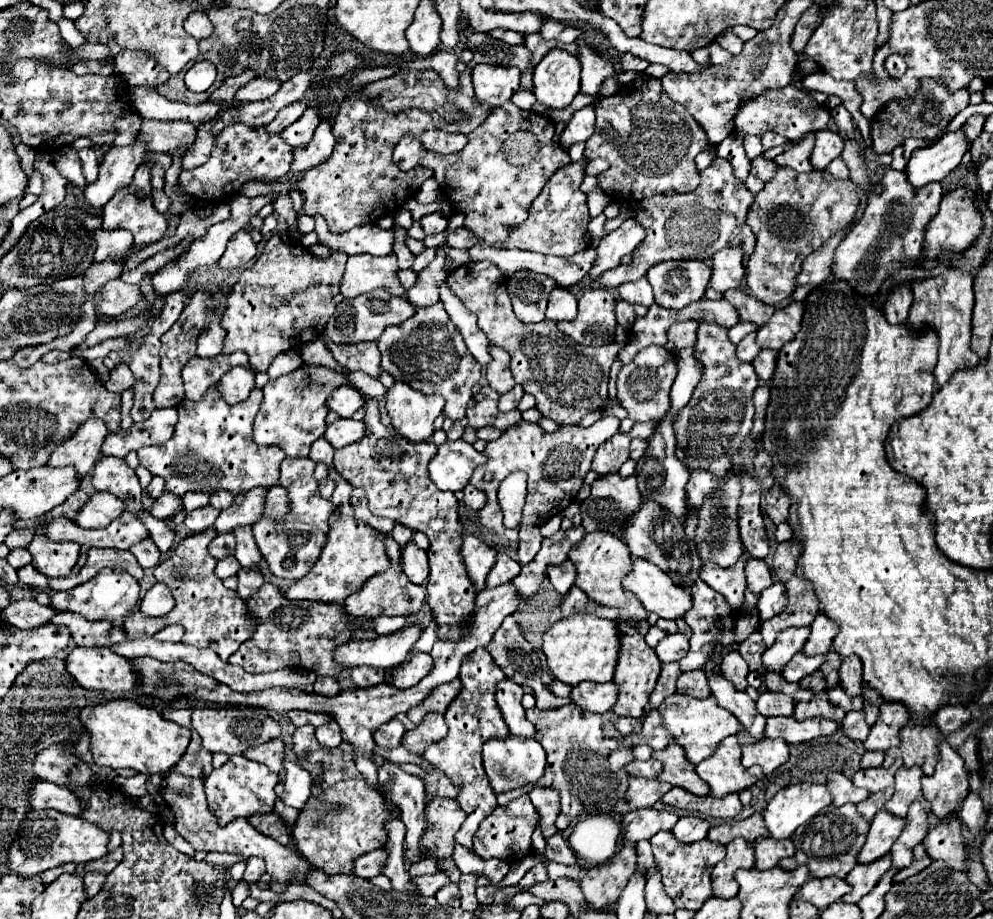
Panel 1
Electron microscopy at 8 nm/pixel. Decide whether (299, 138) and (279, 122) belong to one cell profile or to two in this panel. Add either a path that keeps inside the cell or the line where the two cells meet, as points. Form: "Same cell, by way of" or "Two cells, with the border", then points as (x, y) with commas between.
Two cells, with the border (281, 134), (282, 130), (285, 130), (289, 125), (297, 121), (298, 118), (302, 117), (302, 114), (305, 113), (309, 105)

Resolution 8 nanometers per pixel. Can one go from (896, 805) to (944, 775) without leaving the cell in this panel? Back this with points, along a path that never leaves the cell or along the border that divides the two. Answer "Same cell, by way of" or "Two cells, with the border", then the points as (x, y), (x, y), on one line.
Two cells, with the border (924, 776), (921, 779), (922, 792), (923, 797), (927, 801), (929, 801), (929, 803), (931, 803), (931, 815)

